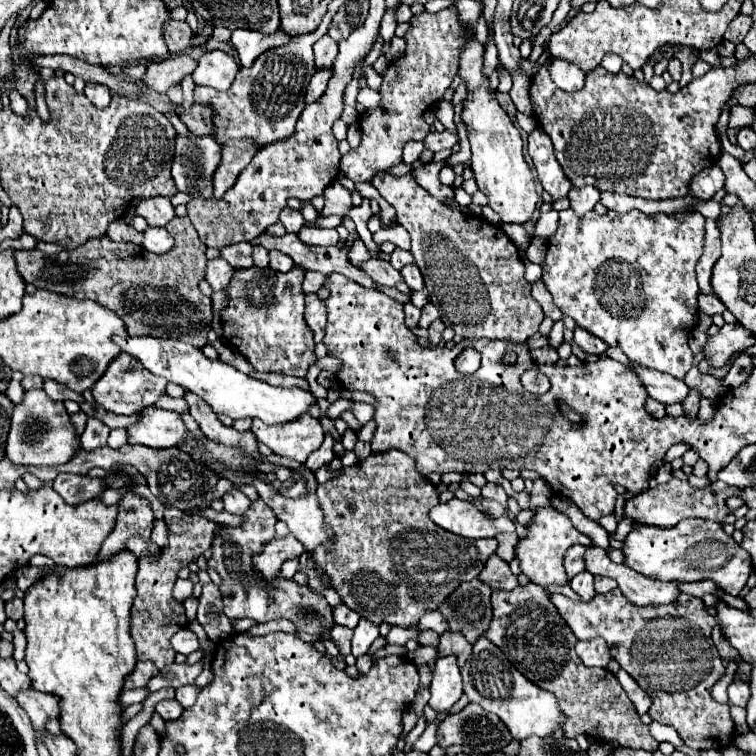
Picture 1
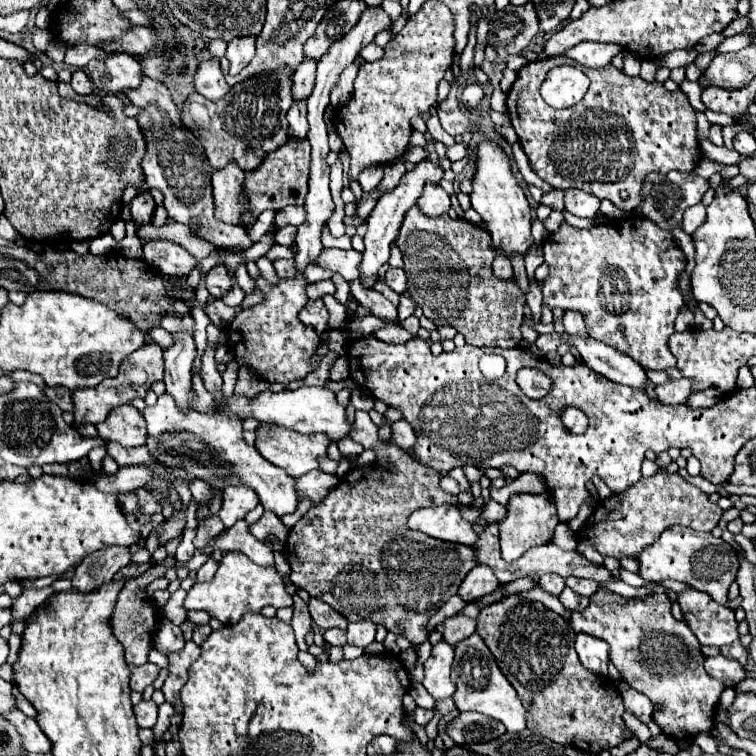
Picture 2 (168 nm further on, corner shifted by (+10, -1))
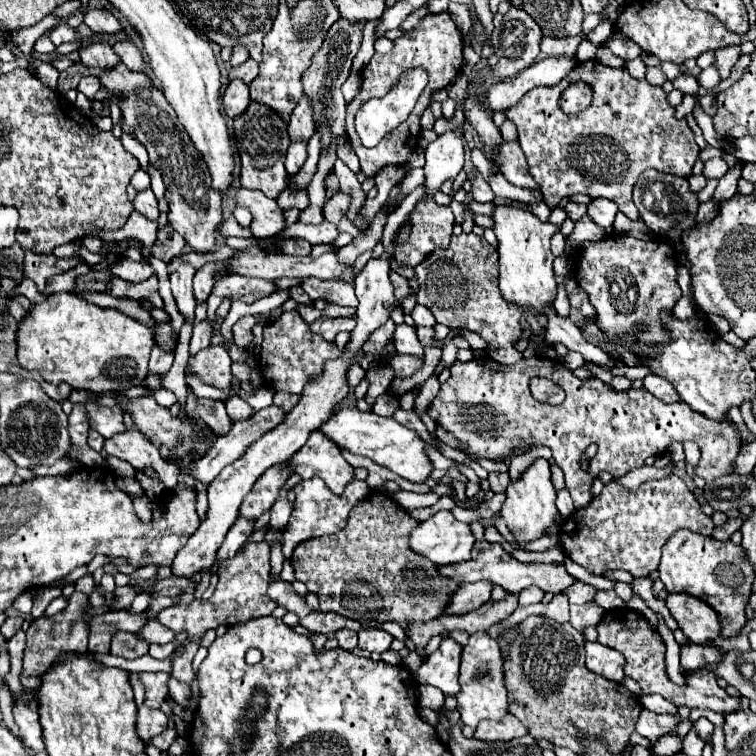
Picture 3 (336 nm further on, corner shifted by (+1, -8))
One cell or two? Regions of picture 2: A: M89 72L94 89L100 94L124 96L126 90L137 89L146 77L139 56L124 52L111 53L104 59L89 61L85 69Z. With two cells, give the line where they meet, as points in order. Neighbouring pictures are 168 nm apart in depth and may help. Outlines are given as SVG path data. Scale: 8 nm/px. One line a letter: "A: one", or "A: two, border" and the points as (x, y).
A: one

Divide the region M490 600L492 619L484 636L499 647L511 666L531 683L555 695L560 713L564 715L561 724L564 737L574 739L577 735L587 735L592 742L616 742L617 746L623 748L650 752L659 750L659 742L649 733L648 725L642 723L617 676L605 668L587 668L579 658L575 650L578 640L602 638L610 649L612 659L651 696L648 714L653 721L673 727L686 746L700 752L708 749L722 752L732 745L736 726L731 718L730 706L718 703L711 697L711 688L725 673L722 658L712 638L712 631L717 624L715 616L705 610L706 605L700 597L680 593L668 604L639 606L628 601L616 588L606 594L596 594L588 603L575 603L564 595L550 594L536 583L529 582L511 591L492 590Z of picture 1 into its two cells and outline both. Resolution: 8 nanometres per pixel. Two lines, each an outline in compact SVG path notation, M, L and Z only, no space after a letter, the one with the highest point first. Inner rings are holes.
M529 582L528 585L518 586L511 591L492 590L490 600L492 619L484 636L499 647L511 666L531 683L555 695L560 713L564 715L564 722L561 724L561 733L564 737L574 739L577 735L587 735L592 742L616 742L617 746L623 748L644 749L650 752L659 750L659 742L649 733L648 725L642 723L617 676L605 668L585 667L575 650L578 639L551 602L550 593L536 583Z
M619 588L606 594L596 594L588 603L575 603L561 594L550 596L551 602L578 640L602 638L606 641L612 659L651 696L652 704L648 714L653 721L673 727L686 746L700 752L708 749L722 752L732 745L736 726L731 718L730 706L718 703L711 697L711 688L725 673L722 658L712 638L712 631L717 624L715 616L705 610L706 605L700 597L680 593L668 604L639 606L628 601Z

